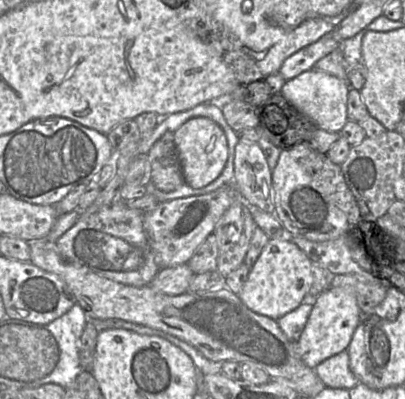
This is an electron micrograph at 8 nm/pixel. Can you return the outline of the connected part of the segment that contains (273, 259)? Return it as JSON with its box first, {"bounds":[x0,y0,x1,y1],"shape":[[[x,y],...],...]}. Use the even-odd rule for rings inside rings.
{"bounds":[238,239,311,321],"shape":[[[278,239],[269,240],[247,272],[238,298],[251,312],[278,321],[302,304],[303,296],[311,284],[311,267],[311,262],[294,243]]]}

